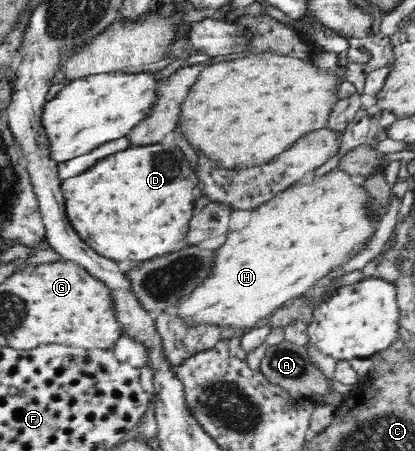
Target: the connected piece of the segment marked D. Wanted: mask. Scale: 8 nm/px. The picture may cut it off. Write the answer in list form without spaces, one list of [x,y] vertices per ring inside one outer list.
[[[165,139],[159,145],[131,147],[105,159],[97,161],[91,169],[77,177],[63,181],[63,193],[67,201],[67,213],[77,229],[77,233],[93,245],[97,253],[113,261],[149,261],[153,257],[171,253],[187,237],[189,221],[193,217],[195,183],[191,181],[191,163],[185,159],[183,151]]]

